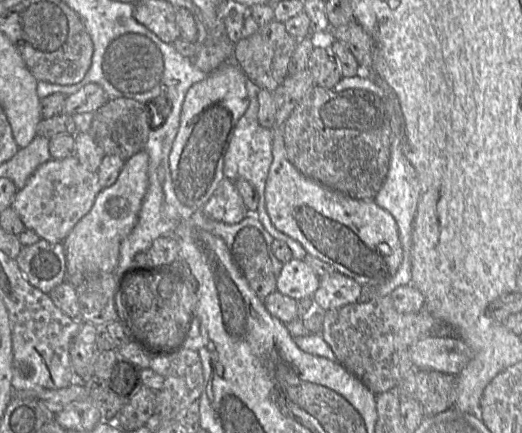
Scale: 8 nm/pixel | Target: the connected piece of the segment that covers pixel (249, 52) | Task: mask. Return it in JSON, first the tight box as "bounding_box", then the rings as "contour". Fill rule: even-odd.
{"bounding_box":[233,20,297,91],"contour":[[[272,20],[260,26],[253,35],[242,38],[234,44],[233,58],[246,76],[260,89],[274,91],[288,75],[288,66],[295,51],[297,40],[286,30],[284,23]]]}

